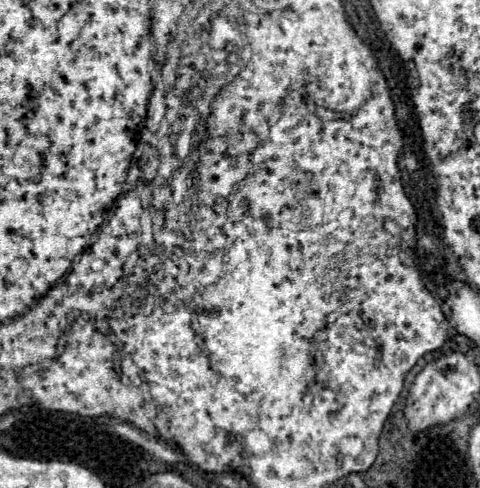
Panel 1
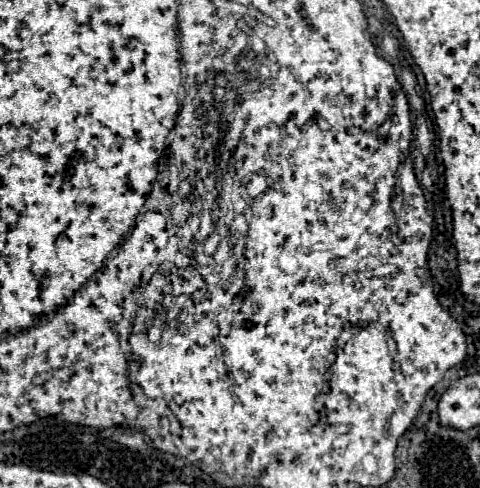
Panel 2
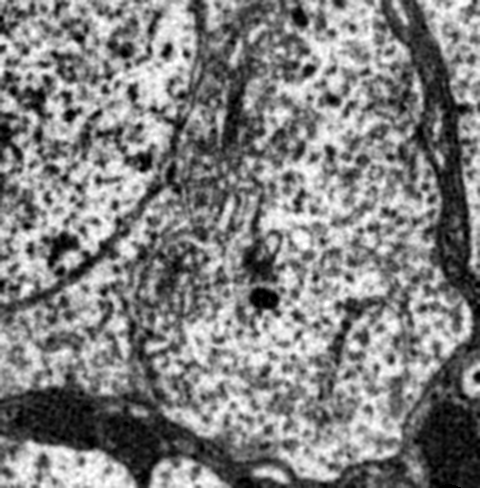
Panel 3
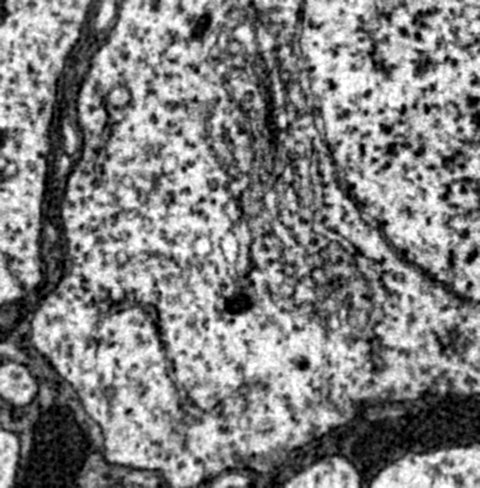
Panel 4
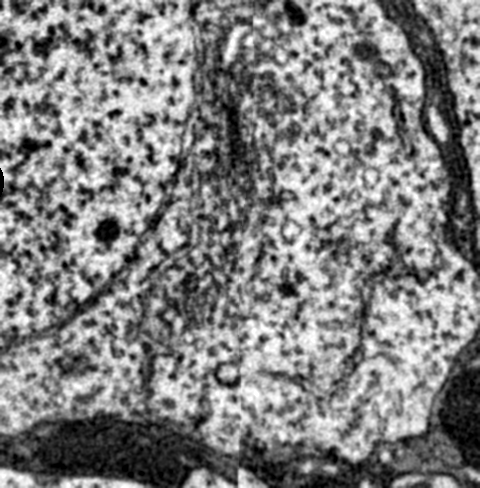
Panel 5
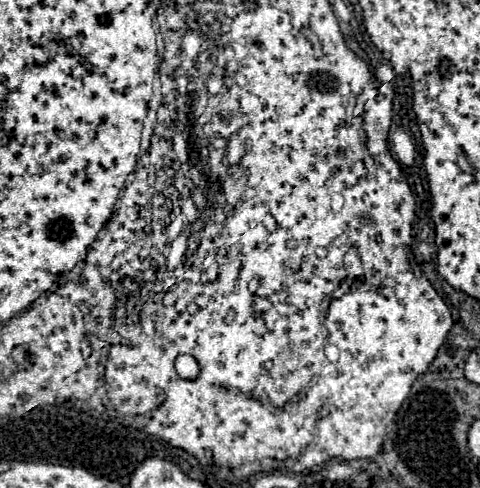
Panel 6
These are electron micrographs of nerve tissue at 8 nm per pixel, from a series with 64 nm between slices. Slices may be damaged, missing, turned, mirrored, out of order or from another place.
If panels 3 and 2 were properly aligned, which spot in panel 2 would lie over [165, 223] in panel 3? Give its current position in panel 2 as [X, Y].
[150, 251]

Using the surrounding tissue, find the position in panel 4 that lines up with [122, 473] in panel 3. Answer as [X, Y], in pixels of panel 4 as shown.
[383, 477]

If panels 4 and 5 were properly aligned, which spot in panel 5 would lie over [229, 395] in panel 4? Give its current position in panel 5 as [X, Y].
[303, 380]

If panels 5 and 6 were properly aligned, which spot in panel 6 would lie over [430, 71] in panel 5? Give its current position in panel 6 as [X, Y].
[401, 92]

